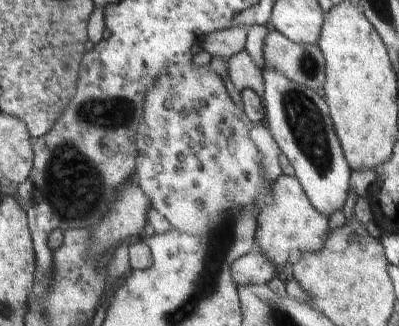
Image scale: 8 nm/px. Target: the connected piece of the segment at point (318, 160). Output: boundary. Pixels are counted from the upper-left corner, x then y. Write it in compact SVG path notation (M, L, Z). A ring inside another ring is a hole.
M263 71L265 93L263 113L265 127L281 149L281 155L287 157L295 171L295 179L303 187L307 201L327 219L343 209L347 191L349 191L349 175L351 169L343 157L343 149L333 131L333 121L329 115L329 107L317 91L301 87L275 71Z

